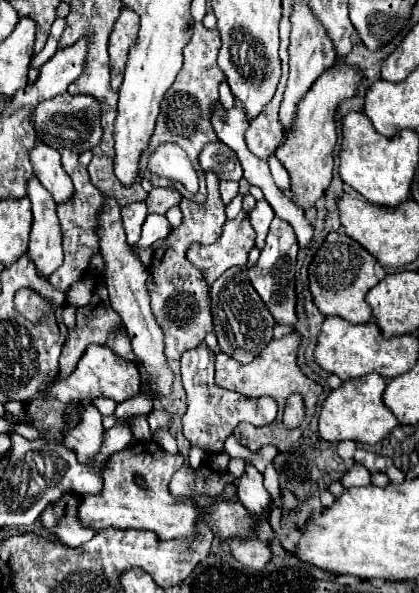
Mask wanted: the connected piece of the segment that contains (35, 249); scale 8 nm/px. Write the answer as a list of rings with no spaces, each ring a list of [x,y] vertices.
[[[36,176],[28,180],[26,190],[34,214],[28,254],[34,260],[38,272],[48,278],[62,264],[62,232],[56,216],[58,204]]]

